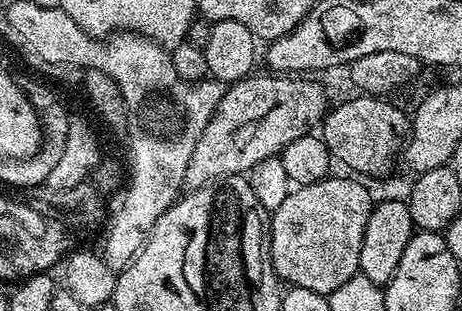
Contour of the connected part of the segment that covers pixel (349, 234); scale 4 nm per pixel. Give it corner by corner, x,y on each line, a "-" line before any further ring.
331,175
320,183
291,188
284,203
273,210
271,217
274,218
269,218
268,221
268,252
270,261
274,264
274,272
287,286
304,287
308,291
329,295
344,287
344,283
348,283
348,279
359,272
360,247
364,243
372,200
370,201
369,191
360,182
353,181
358,179
350,177

